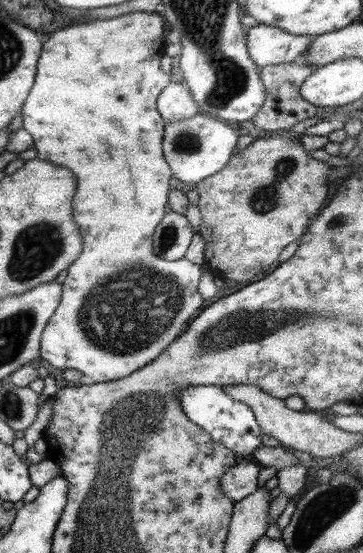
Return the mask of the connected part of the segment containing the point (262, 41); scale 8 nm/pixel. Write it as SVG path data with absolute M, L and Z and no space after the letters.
M259 24L247 28L246 48L257 68L292 62L304 54L313 36L294 36L275 26Z

